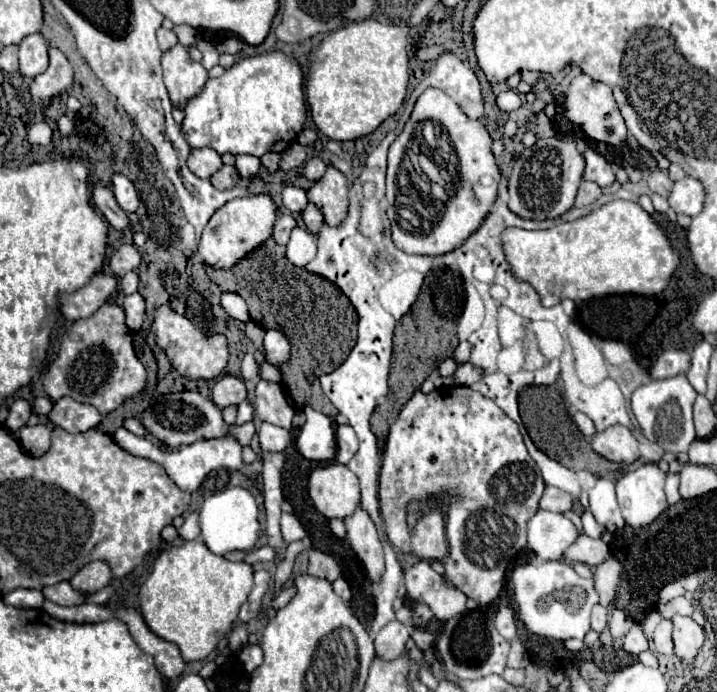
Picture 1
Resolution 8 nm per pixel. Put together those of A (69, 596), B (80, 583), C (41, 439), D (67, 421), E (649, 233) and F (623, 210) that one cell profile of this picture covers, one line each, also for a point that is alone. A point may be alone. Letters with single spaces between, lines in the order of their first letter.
A
B
C
D
E F

